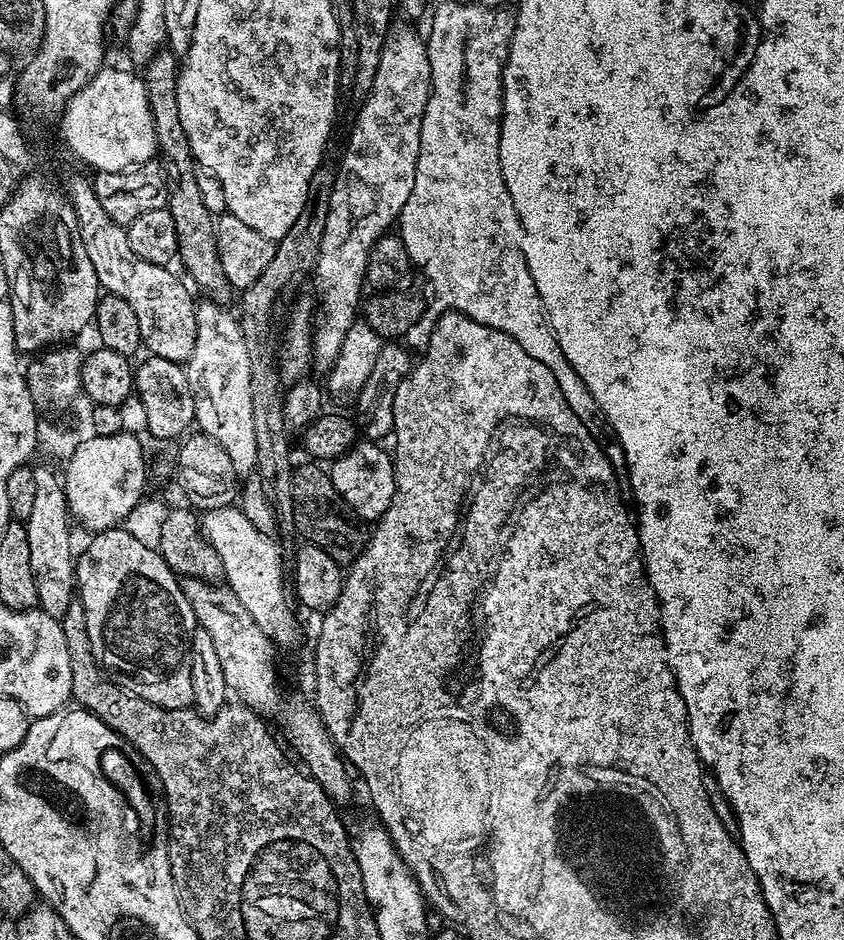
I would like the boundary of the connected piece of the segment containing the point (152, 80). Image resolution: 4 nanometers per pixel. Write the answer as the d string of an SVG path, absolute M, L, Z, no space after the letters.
M161 50L152 55L151 60L142 68L142 79L146 86L146 98L150 102L150 114L154 118L154 134L158 160L170 181L168 189L168 212L174 218L178 230L178 260L184 263L188 271L187 279L197 284L205 292L209 301L221 306L227 305L228 299L234 295L234 289L228 283L226 274L222 272L222 262L218 262L218 246L216 245L216 222L213 214L202 202L198 190L196 171L198 165L192 158L192 151L186 138L186 130L182 130L182 118L178 114L178 94L176 93L176 74L178 58L170 50Z

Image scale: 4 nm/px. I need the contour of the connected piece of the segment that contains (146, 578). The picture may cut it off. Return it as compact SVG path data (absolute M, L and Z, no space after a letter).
M117 526L108 528L104 532L95 533L91 537L92 541L84 548L84 553L75 557L75 595L82 602L82 606L86 610L86 634L90 634L90 646L92 653L96 656L96 663L108 673L112 683L119 684L125 692L132 696L142 698L146 702L150 702L154 706L162 706L163 708L186 708L192 704L194 698L194 682L190 682L190 666L192 661L190 653L192 651L192 635L196 633L198 627L196 623L196 615L190 606L190 602L186 598L186 594L180 588L180 580L178 579L172 567L168 565L163 556L155 547L152 548L148 544L143 544L138 537L132 532L127 532L127 527Z

